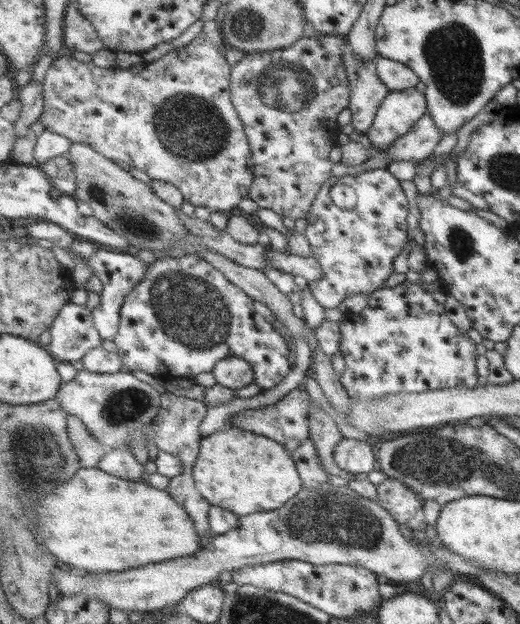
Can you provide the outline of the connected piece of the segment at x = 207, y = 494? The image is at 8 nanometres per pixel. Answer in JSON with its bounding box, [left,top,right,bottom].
[193,426,304,517]

